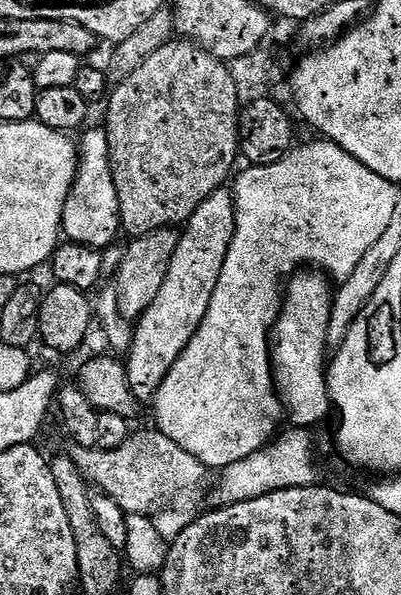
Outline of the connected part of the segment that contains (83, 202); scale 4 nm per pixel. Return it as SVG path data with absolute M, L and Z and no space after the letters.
M103 129L83 132L84 140L79 140L78 154L80 170L76 180L66 197L66 205L62 213L62 235L69 243L81 243L87 247L107 249L117 242L116 234L121 234L120 206L118 205L118 189L114 185L114 173L110 165L108 152L108 133Z

